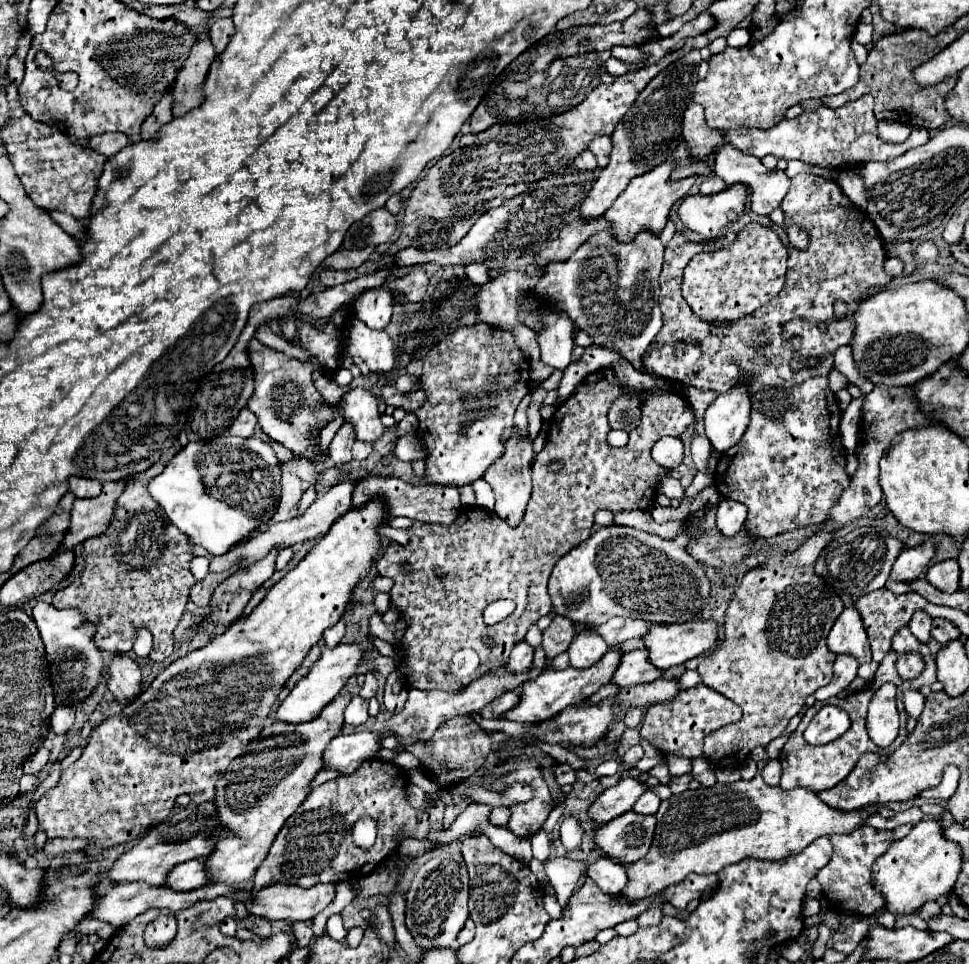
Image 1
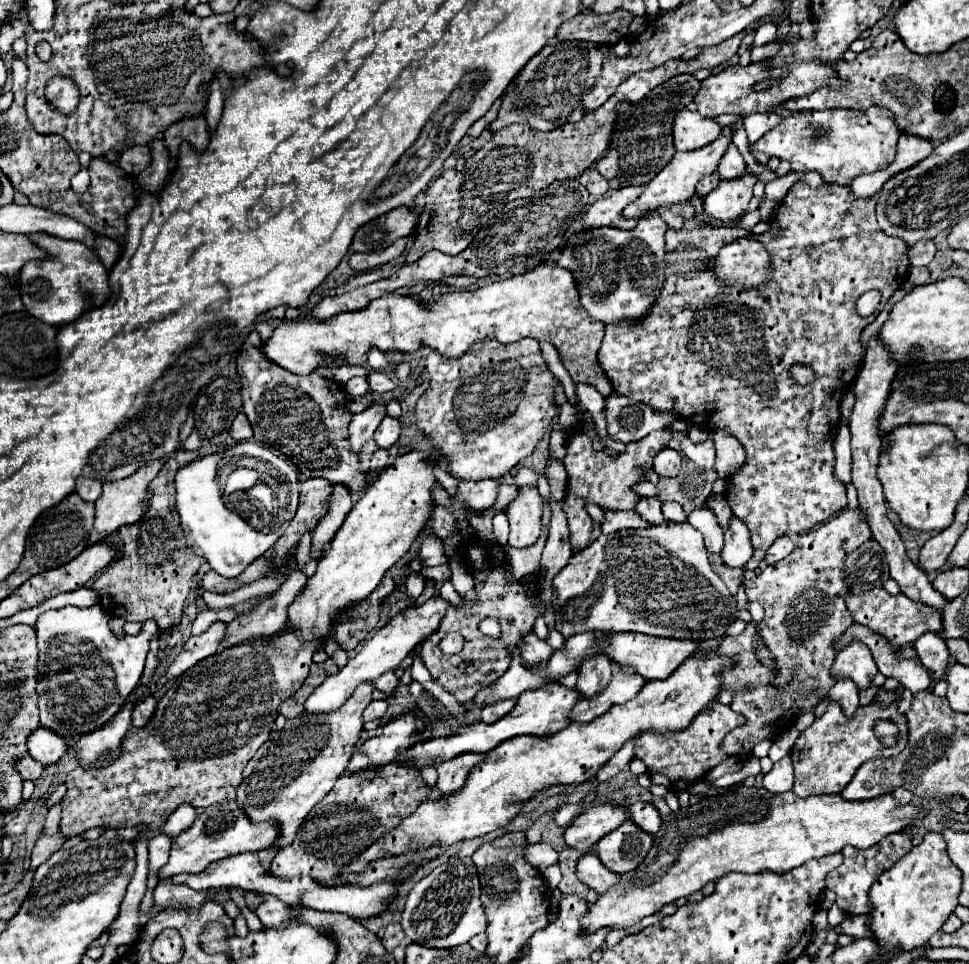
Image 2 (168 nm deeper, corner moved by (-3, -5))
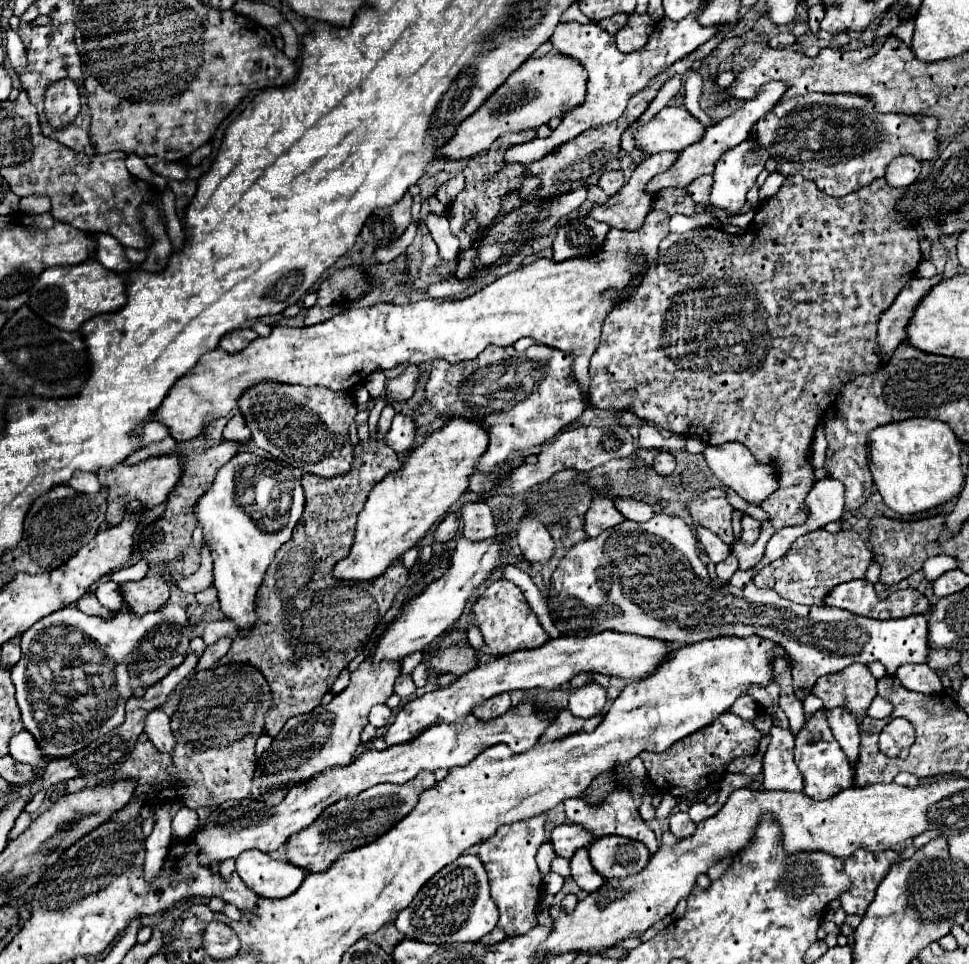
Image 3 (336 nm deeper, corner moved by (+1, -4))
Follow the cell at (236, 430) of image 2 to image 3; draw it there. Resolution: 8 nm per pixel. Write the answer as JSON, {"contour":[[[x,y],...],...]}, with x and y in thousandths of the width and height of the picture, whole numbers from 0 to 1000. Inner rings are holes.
{"contour":[[[241,429],[241,432],[235,436],[235,440],[233,440],[233,444],[231,444],[231,454],[233,454],[233,456],[239,456],[239,459],[250,459],[250,461],[256,459],[258,446],[256,446],[250,429]]]}

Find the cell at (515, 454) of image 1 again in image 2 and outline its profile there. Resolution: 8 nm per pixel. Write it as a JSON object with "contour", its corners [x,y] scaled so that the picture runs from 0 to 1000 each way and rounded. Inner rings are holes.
{"contour":[[[537,505],[535,518],[530,518],[522,536],[526,540],[526,565],[547,567],[559,553],[559,516],[553,505]]]}

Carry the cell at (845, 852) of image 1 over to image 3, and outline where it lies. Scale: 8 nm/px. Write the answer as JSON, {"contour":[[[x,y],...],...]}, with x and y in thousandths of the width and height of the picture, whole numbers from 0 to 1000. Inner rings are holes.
{"contour":[[[883,882],[871,892],[871,902],[879,915],[879,919],[865,932],[867,940],[873,948],[890,950],[896,936],[902,932],[904,919],[921,898],[931,888],[925,882],[910,882],[910,884],[894,884]]]}

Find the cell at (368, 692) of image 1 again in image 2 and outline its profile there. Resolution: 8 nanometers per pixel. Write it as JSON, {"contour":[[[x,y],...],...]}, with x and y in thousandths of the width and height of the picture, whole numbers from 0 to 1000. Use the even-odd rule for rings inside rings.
{"contour":[[[400,696],[400,698],[396,698],[394,702],[390,702],[388,706],[386,706],[386,711],[392,715],[392,717],[396,717],[398,721],[405,721],[405,717],[411,713],[411,702],[407,700],[407,696]]]}

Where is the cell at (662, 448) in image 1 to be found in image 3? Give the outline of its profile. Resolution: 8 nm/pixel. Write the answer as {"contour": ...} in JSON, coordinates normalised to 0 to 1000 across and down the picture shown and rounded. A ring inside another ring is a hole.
{"contour":[[[687,467],[679,469],[679,473],[675,475],[675,481],[673,481],[673,485],[675,485],[681,494],[693,492],[693,490],[696,490],[696,483],[698,483],[698,477],[696,477],[696,473],[693,473],[691,469],[687,469]]]}

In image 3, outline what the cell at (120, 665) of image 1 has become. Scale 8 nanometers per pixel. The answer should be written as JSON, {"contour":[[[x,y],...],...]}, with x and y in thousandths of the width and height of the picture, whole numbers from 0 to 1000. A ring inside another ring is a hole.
{"contour":[[[159,734],[153,739],[151,749],[149,749],[149,761],[157,768],[157,772],[165,780],[178,780],[182,772],[178,757],[175,757],[175,745],[165,734]]]}

